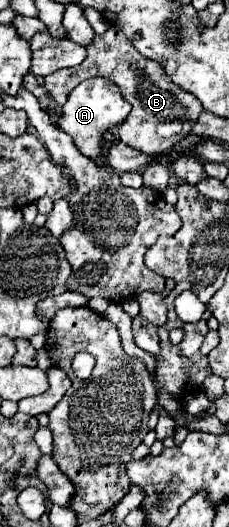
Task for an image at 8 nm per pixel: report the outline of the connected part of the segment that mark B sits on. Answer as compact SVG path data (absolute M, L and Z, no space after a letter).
M112 26L104 34L96 36L90 42L90 46L86 46L86 50L88 56L80 66L56 70L54 74L48 74L44 78L44 86L48 94L56 100L56 104L62 106L68 100L70 92L82 80L92 76L102 76L114 82L120 88L122 96L132 106L132 112L118 128L118 136L124 144L142 150L146 154L160 154L160 152L170 152L174 144L178 144L192 132L192 126L198 122L198 116L202 112L202 104L198 102L198 98L194 98L194 94L186 94L182 88L176 88L174 82L170 82L170 78L162 70L162 66L142 56L132 46L132 42L122 34L122 30Z

